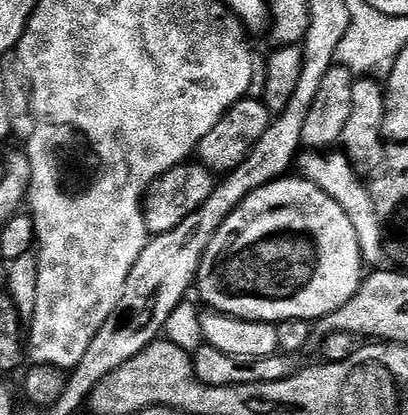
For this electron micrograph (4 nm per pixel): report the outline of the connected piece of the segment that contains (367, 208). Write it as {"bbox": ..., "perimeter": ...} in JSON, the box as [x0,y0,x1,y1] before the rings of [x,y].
{"bbox":[295,151,387,267],"perimeter":[[[305,151],[298,156],[295,169],[304,180],[315,183],[315,187],[331,195],[331,199],[335,199],[335,203],[339,203],[339,207],[347,211],[347,219],[351,219],[355,227],[355,235],[359,235],[362,262],[366,266],[373,265],[369,267],[384,266],[386,264],[385,233],[387,237],[387,229],[383,224],[378,205],[371,199],[368,184],[363,180],[362,174],[355,171],[355,167],[349,161],[349,156],[344,151]]]}

